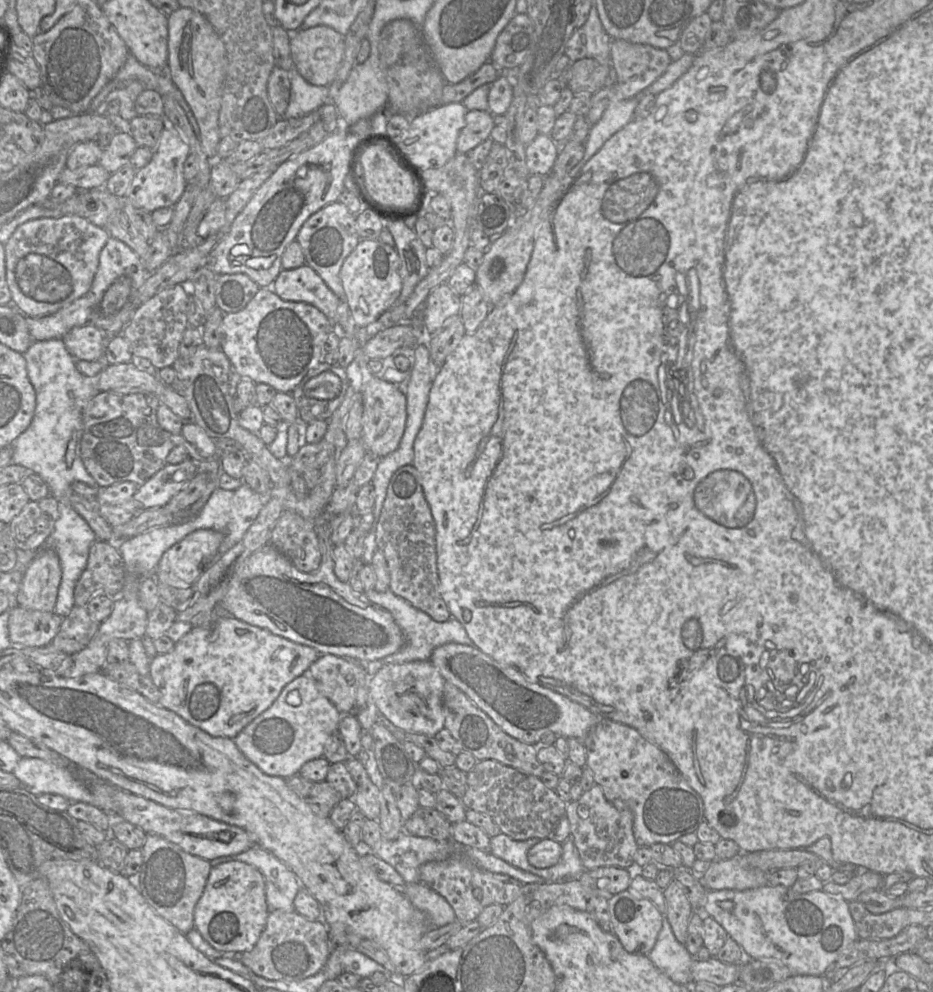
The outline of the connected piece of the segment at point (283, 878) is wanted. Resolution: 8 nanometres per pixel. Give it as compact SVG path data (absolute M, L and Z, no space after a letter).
M253 845L239 854L218 857L209 862L214 867L230 860L250 864L262 873L266 883L269 913L275 910L295 911L294 899L302 888L301 883L295 873L272 853Z

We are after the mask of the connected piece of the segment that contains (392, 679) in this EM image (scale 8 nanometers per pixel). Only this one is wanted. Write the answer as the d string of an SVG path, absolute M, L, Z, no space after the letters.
M430 660L387 664L369 679L369 693L378 710L396 727L407 733L434 737L445 724L443 710L444 682Z

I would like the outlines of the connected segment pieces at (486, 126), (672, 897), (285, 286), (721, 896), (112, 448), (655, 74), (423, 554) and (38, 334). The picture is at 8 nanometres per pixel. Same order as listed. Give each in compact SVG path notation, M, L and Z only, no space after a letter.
M468 110L465 115L465 126L457 139L457 152L466 154L489 139L494 126L493 114L490 111Z
M672 879L663 890L666 900L666 917L672 927L676 939L685 944L687 940L688 924L695 912L681 883Z
M309 265L282 269L274 281L274 292L285 301L315 306L336 327L339 299Z
M766 885L743 891L710 890L703 899L703 915L716 920L739 944L748 960L774 961L787 966L793 975L824 976L841 952L858 939L848 902L823 890L797 893L791 887Z
M99 392L98 394L96 394L83 408L83 413L82 413L82 423L83 423L83 435L81 438L81 442L80 442L80 455L81 455L81 459L83 461L83 464L86 468L86 470L88 471L88 473L94 478L94 480L96 481L97 485L99 488L106 488L108 486L114 485L116 483L120 483L120 482L125 482L125 481L130 481L130 482L134 482L135 484L137 484L138 486L143 485L144 483L146 483L155 473L157 473L159 470L161 470L163 467L165 467L168 463L167 463L167 456L169 454L169 452L176 446L183 446L188 454L189 454L189 458L194 461L194 462L203 462L206 459L213 459L213 458L205 458L204 456L202 456L202 454L198 451L197 448L195 448L191 443L189 443L182 434L172 434L168 431L166 431L165 429L163 429L158 421L157 421L157 409L160 405L160 401L157 397L157 395L152 394L152 393L134 393L134 394L118 394L118 393L109 393L109 392Z
M611 39L612 79L624 99L635 97L654 83L672 59L666 49Z
M412 464L399 468L389 482L376 529L376 543L387 561L389 589L437 622L450 619L450 611L439 587L435 522L419 472Z
M84 295L52 315L26 317L26 325L34 341L62 339L73 327L88 323L89 314L89 298Z

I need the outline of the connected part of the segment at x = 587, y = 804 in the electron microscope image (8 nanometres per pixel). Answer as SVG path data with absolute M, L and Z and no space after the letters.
M598 784L583 792L577 801L567 803L566 817L570 824L570 838L578 849L585 870L599 867L635 868L634 856L639 846L633 832L633 812L616 808L605 798Z

